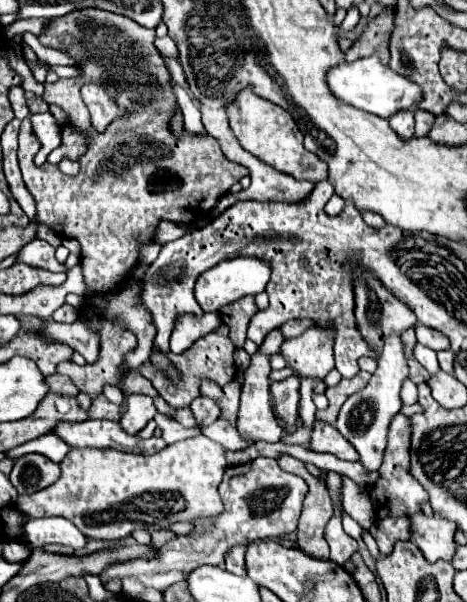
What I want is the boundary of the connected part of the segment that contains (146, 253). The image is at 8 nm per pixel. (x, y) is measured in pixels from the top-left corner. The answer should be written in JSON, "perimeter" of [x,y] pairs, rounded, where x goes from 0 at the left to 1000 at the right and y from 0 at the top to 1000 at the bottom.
{"perimeter":[[[319,404],[319,407],[302,410],[302,427],[298,427],[298,440],[302,440],[302,437],[328,437],[332,424],[340,420],[340,410],[345,410],[345,407],[332,407],[332,404]]]}

